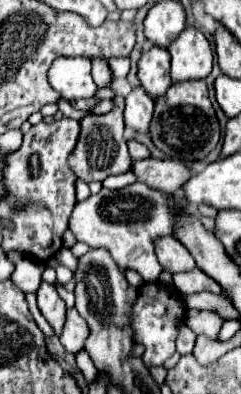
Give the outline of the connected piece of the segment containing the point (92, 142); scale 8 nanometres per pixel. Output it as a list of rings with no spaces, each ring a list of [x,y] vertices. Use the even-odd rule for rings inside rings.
[[[114,94],[114,108],[108,112],[108,114],[86,114],[82,120],[80,120],[80,136],[78,136],[78,144],[74,148],[74,152],[70,154],[70,168],[72,172],[84,180],[84,182],[92,182],[92,180],[104,180],[106,176],[112,176],[112,174],[122,174],[122,172],[128,172],[130,170],[130,164],[132,164],[132,158],[128,154],[128,148],[126,148],[126,140],[122,136],[124,132],[124,120],[122,120],[122,108],[124,104],[124,96],[120,94]]]

